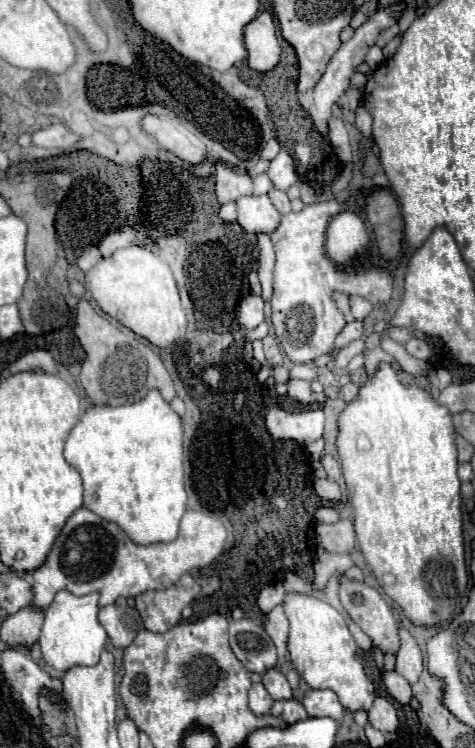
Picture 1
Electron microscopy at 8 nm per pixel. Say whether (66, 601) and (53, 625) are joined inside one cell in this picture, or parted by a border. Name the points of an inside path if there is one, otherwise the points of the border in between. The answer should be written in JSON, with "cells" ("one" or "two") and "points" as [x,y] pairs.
{"cells":"one","points":[[63,613]]}

